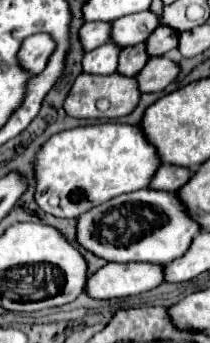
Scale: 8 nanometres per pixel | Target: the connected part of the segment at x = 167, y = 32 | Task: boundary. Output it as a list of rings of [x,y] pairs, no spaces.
[[[157,26],[153,30],[153,36],[145,40],[145,50],[147,56],[163,56],[165,52],[173,50],[177,46],[177,32],[165,26]]]

